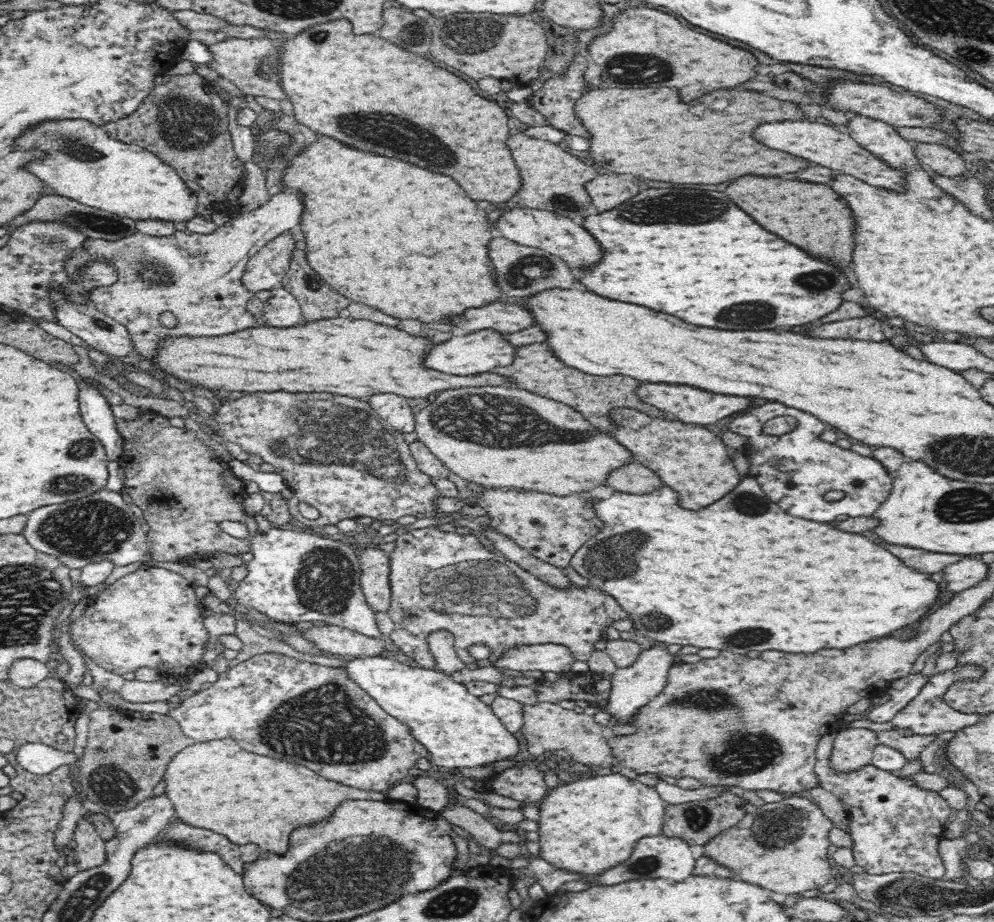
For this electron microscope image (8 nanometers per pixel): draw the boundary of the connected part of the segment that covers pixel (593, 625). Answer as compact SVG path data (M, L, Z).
M427 527L421 529L414 529L404 532L404 534L398 535L396 540L393 541L394 550L390 552L388 556L389 562L389 585L391 588L391 607L387 614L392 619L392 632L391 639L399 646L400 650L405 655L410 656L421 664L426 669L435 668L435 661L430 655L428 639L434 632L444 631L450 633L454 637L456 646L456 652L461 660L471 666L476 666L476 658L470 654L470 646L474 644L486 644L490 648L490 656L488 660L494 662L494 658L500 656L502 650L510 648L510 646L516 646L516 644L558 644L568 648L568 651L572 653L574 660L580 660L580 662L587 662L590 655L595 650L595 642L603 639L601 630L605 628L605 625L610 625L614 620L627 618L624 610L620 609L620 605L616 604L616 601L612 597L606 595L606 593L597 593L595 588L592 587L579 587L572 589L571 591L560 591L554 587L549 588L546 583L536 578L531 571L524 570L520 565L511 561L507 557L497 556L495 553L488 551L484 548L484 545L478 541L478 538L474 535L460 535L455 532L442 531L439 527Z

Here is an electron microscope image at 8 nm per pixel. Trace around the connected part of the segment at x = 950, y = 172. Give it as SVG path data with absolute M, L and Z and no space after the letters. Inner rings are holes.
M919 143L915 148L915 155L932 174L952 179L967 175L966 166L960 155L944 145Z

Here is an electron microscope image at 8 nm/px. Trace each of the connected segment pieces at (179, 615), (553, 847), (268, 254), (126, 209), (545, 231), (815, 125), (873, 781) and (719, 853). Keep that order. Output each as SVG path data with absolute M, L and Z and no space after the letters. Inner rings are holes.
M140 566L88 601L85 612L70 628L72 640L100 667L118 675L134 673L142 666L154 669L163 677L187 675L197 668L209 638L203 623L201 601L192 583L166 568Z
M611 772L562 784L539 809L540 855L554 866L596 874L622 862L640 838L662 835L667 802L656 787Z
M289 232L271 240L248 263L241 276L244 290L253 295L281 286L289 269L295 241Z
M44 120L26 128L14 140L14 152L42 150L42 158L22 166L24 172L38 176L56 194L96 209L106 210L134 221L162 219L190 221L196 216L196 194L174 169L140 145L110 138L102 126L82 120Z
M512 208L504 212L496 224L494 230L502 234L502 238L512 240L516 244L532 246L532 248L542 248L545 252L550 252L554 256L560 256L568 266L580 268L596 262L600 258L600 248L596 246L596 240L578 224L574 224L570 218L558 216L548 210L524 208Z
M823 119L815 120L782 120L782 122L762 122L752 130L752 136L756 142L784 150L788 154L796 154L804 160L810 160L818 166L830 168L830 170L840 170L844 174L850 174L850 177L858 181L865 182L870 186L882 186L888 190L904 191L904 181L896 171L890 169L886 163L880 161L878 157L864 150L855 141L852 135L849 135L845 129L840 129Z
M833 733L826 734L817 748L817 763L815 773L819 780L819 786L833 792L847 807L848 816L847 833L850 835L850 846L855 864L862 866L864 872L871 875L890 874L891 872L915 872L926 878L934 880L944 879L946 868L944 860L940 856L940 842L946 835L948 818L951 809L937 792L931 793L914 785L910 778L897 777L892 773L880 770L874 765L864 766L853 773L838 775L828 769L828 756L833 745Z
M807 796L804 797L804 814L806 818L802 820L800 814L794 814L794 818L788 820L788 824L782 828L782 838L796 838L796 840L772 840L774 834L764 834L762 826L758 826L758 816L756 812L748 813L742 820L738 821L730 829L723 830L716 836L713 836L702 844L702 857L708 860L718 862L720 866L726 866L728 870L736 872L740 876L740 880L748 882L748 884L756 884L768 890L774 890L778 894L798 894L806 892L806 890L817 890L826 886L832 878L832 864L828 859L828 846L831 845L828 838L828 832L833 827L833 824L826 819L823 811L810 800Z

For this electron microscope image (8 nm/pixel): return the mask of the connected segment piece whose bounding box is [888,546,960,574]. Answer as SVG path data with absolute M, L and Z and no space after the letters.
M892 546L892 550L888 550L892 554L896 554L896 558L900 558L900 562L920 574L934 574L940 572L944 566L960 560L960 557L952 556L952 554L928 554L924 550L908 550L902 546Z

